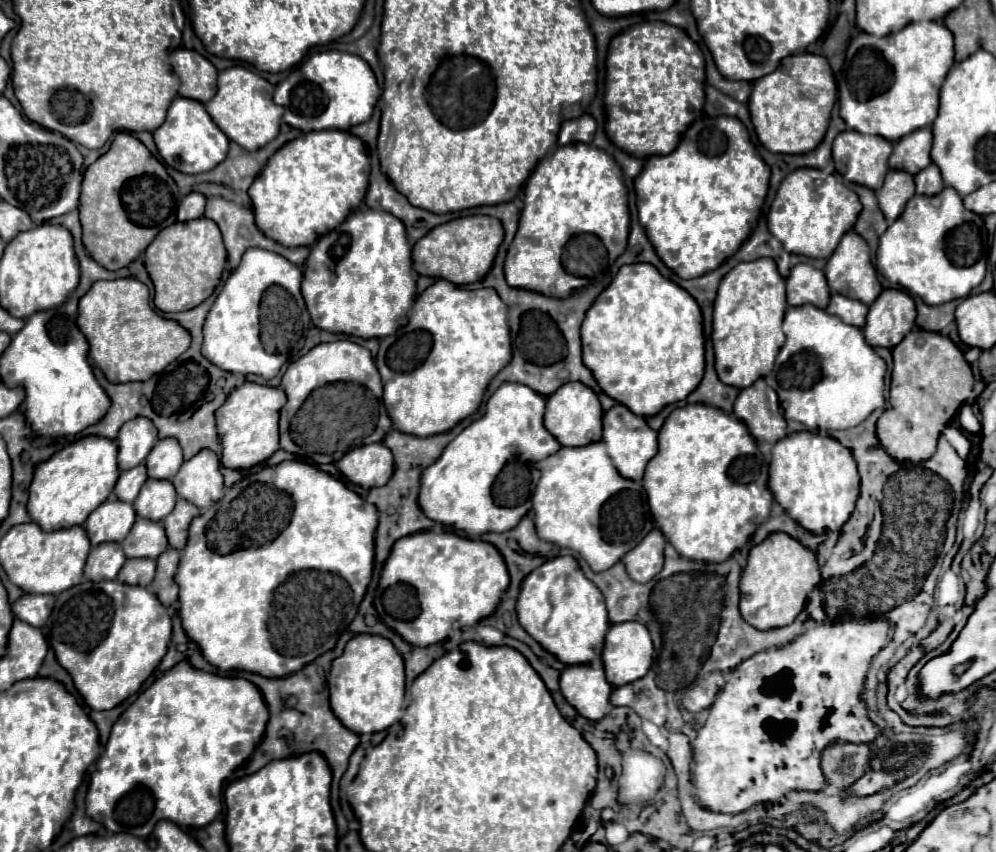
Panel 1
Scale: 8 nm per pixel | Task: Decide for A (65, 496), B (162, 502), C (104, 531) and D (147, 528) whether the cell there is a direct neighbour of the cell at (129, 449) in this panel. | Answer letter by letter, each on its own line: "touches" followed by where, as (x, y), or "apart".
A: touches (116, 455)
B: apart
C: apart
D: apart

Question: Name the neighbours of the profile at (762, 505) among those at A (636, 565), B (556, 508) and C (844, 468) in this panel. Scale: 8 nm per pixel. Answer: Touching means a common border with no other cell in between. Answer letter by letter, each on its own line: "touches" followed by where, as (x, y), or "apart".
A: touches (662, 534)
B: touches (648, 504)
C: touches (767, 483)

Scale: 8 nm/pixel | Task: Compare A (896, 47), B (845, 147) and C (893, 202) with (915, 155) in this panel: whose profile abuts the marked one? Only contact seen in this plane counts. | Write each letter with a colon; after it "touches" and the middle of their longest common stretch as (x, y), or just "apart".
A: touches (912, 132)
B: touches (888, 160)
C: touches (902, 170)

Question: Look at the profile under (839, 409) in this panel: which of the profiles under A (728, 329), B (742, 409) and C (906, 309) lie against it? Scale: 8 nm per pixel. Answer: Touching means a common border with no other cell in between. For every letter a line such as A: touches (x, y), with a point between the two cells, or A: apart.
A: touches (783, 343)
B: touches (777, 397)
C: touches (865, 340)

